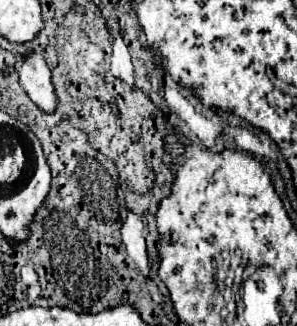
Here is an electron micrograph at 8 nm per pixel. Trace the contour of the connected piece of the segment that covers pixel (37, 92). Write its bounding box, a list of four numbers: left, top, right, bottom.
[20,54,58,114]

